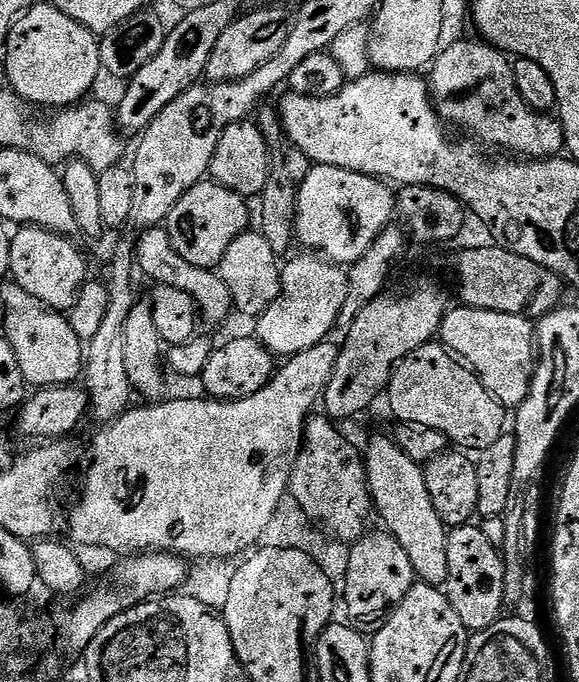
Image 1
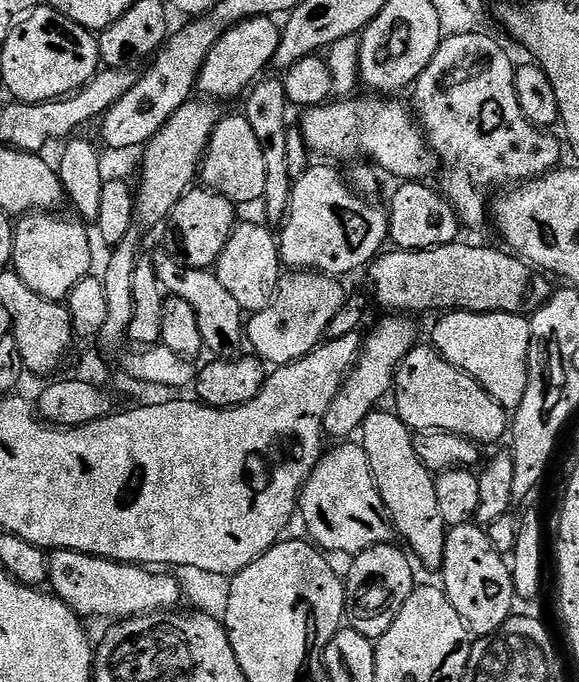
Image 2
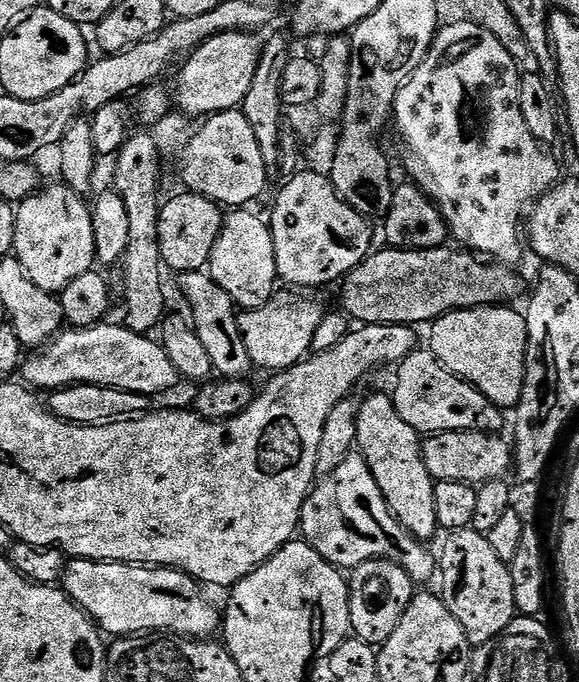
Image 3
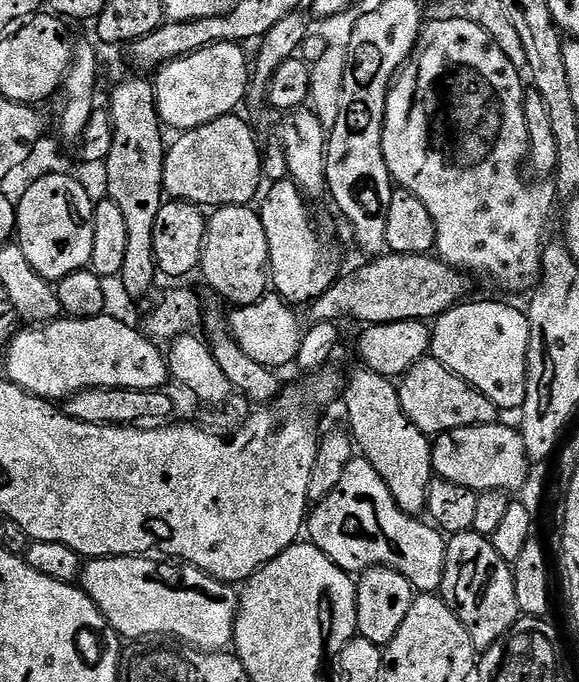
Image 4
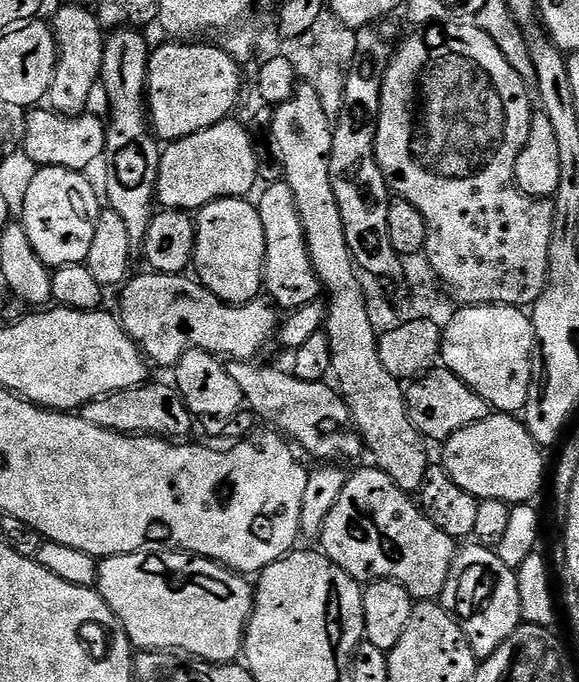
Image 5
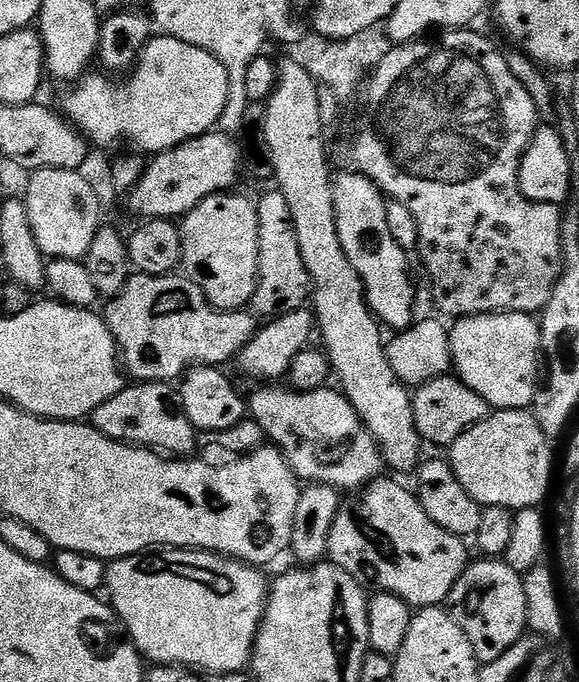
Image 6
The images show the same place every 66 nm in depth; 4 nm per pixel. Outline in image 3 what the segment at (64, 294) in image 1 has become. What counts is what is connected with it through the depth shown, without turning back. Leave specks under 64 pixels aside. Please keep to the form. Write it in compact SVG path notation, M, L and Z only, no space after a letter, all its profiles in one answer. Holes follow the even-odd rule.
M55 183L49 188L41 187L25 200L19 201L12 250L16 260L22 262L22 270L26 270L26 274L36 286L42 286L42 290L47 292L59 294L66 286L70 286L70 282L74 282L74 278L93 271L97 258L94 246L94 222L89 201L84 201L87 199L73 188L69 188L67 184Z

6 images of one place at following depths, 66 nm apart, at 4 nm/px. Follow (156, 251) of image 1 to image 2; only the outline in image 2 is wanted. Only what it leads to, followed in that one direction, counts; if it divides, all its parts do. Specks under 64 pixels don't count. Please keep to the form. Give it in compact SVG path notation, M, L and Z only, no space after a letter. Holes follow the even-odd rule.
M165 250L151 257L156 267L156 277L165 293L190 302L194 318L198 318L198 334L202 334L205 349L216 358L232 358L241 351L240 343L246 340L246 316L237 300L226 291L226 286L216 277L215 271L207 268L191 268L177 260L171 251Z

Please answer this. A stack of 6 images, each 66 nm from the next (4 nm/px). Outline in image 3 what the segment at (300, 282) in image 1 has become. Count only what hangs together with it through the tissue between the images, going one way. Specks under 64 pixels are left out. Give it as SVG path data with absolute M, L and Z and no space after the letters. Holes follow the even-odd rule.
M280 290L260 308L250 308L239 313L242 338L246 342L246 350L257 369L269 368L269 373L272 374L283 372L285 368L292 368L299 364L312 352L314 330L318 330L318 325L322 323L326 315L323 302L315 300L312 296L315 295L305 294L300 290Z

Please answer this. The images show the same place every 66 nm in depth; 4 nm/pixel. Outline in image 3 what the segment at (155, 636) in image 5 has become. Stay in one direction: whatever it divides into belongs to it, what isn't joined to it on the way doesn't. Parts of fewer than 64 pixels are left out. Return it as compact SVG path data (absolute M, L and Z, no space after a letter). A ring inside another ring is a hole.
M73 557L65 563L64 576L60 584L67 595L110 636L122 637L146 634L151 630L167 630L172 634L204 638L212 634L215 628L217 631L222 620L218 608L216 612L215 606L204 597L203 590L205 591L205 589L202 587L201 581L186 572L181 572L178 568Z

